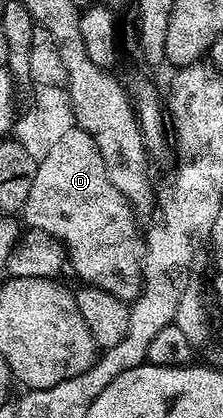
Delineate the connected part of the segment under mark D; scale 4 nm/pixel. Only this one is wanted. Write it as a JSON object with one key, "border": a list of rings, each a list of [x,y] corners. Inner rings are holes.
{"border":[[[74,126],[60,141],[53,146],[48,157],[38,161],[36,181],[32,181],[32,189],[28,192],[28,201],[20,212],[26,218],[25,226],[35,231],[43,231],[62,244],[68,267],[82,278],[87,287],[104,289],[112,293],[112,297],[132,301],[142,291],[142,266],[146,260],[146,241],[143,228],[138,228],[134,220],[135,208],[112,185],[108,177],[108,169],[104,167],[104,157],[100,157],[100,149],[96,149],[96,141],[88,137],[78,126]]]}

